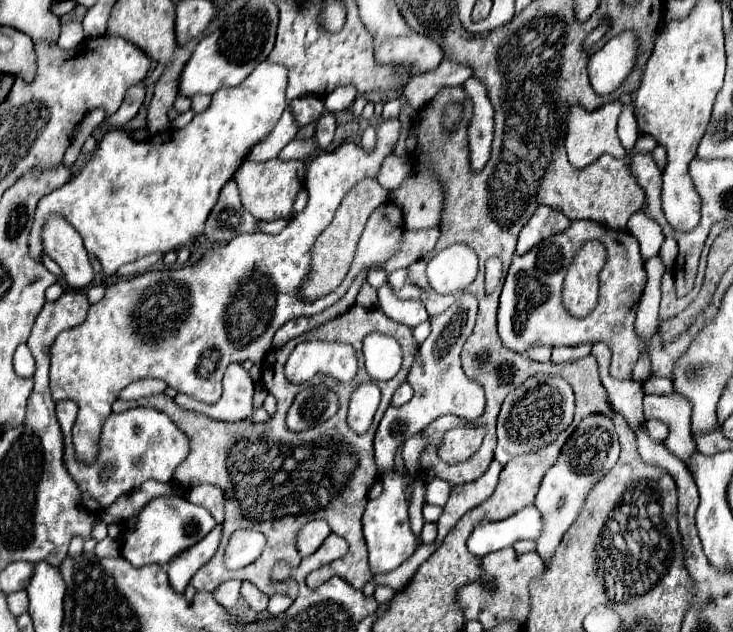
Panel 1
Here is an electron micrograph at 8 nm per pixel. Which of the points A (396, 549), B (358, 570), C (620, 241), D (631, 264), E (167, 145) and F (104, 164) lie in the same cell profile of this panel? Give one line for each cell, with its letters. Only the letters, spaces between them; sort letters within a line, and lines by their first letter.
A
B
C D
E F

